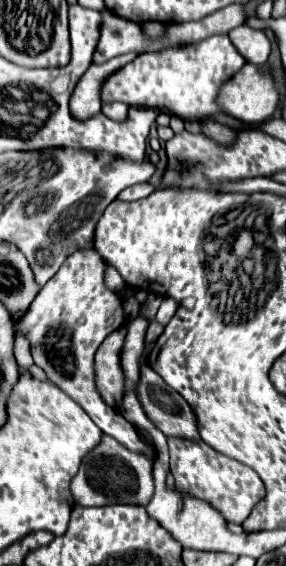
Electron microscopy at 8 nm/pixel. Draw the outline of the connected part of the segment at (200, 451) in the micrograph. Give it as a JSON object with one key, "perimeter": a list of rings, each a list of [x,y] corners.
{"perimeter":[[[168,438],[168,446],[170,446],[170,472],[176,480],[176,486],[192,496],[198,496],[214,504],[214,508],[218,508],[228,522],[242,524],[248,518],[252,506],[264,496],[264,484],[254,470],[224,454],[218,454],[202,440],[196,442],[186,438]]]}

